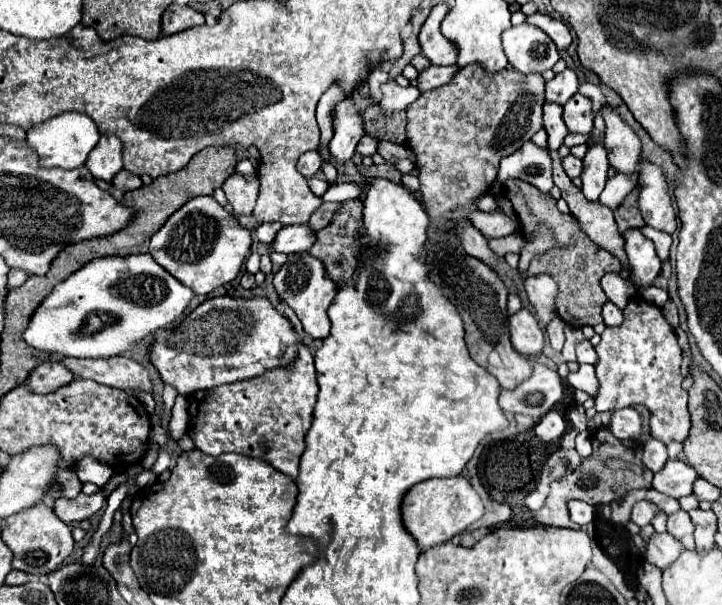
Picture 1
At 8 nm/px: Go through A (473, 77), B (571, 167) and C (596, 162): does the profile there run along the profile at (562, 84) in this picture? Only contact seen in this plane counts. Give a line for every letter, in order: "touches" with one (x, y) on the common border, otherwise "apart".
A: touches (544, 91)
B: apart
C: apart

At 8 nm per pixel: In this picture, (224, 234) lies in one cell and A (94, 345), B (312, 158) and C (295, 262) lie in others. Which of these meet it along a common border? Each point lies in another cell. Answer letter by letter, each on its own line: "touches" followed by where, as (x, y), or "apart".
A: touches (170, 273)
B: apart
C: apart

